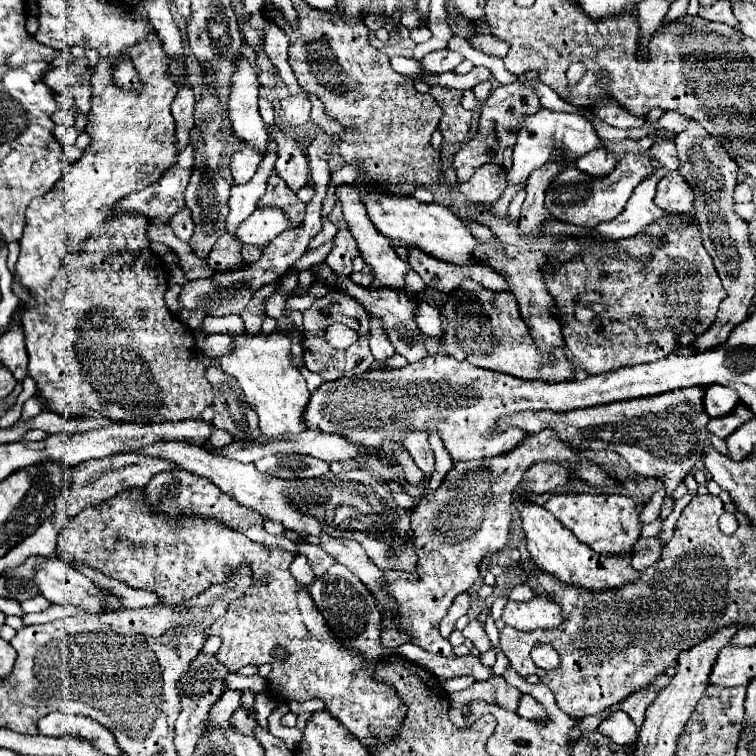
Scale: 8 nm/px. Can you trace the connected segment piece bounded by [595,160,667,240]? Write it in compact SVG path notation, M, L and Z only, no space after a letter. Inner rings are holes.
M651 160L651 164L653 164L653 172L647 174L647 178L643 178L643 182L635 188L635 192L627 200L623 214L619 214L619 218L599 224L595 228L595 230L599 230L601 238L619 240L619 238L633 236L639 230L643 230L645 226L649 226L651 222L655 222L657 218L665 216L665 212L653 204L653 196L655 196L657 182L667 174L667 170L657 160Z

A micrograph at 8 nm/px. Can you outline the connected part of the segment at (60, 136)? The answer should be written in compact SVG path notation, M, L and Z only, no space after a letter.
M56 125L53 133L57 140L65 145L74 145L80 134L74 127L66 127L63 125Z

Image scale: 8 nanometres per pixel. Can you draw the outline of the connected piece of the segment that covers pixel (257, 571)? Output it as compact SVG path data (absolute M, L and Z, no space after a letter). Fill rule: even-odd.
M127 488L109 500L85 506L61 530L57 550L73 554L77 560L85 562L87 566L101 570L106 576L125 582L131 588L151 590L159 596L159 602L163 606L175 606L175 608L179 608L185 600L205 592L207 588L227 582L227 578L231 578L231 574L235 574L239 566L249 566L253 582L247 588L247 594L235 600L227 608L227 614L219 618L219 622L213 622L213 626L207 628L207 636L221 638L221 648L217 650L215 658L231 672L237 672L241 666L247 664L253 666L271 664L273 670L267 676L269 696L284 702L291 702L291 700L305 702L311 698L323 700L327 710L333 710L333 716L339 718L369 752L375 750L377 746L383 746L389 740L395 740L395 734L399 732L399 726L403 724L403 718L407 714L405 704L399 700L393 686L375 680L377 662L369 658L363 660L361 658L363 654L343 646L339 638L333 636L331 628L327 626L327 620L317 610L307 588L299 586L299 582L289 572L289 566L295 558L293 552L287 552L283 548L267 548L265 544L253 542L247 536L231 530L229 526L223 526L221 522L209 518L185 516L185 514L173 518L163 512L151 510L151 504L147 504L143 488ZM277 644L285 646L285 650L289 652L289 660L273 660L271 652Z

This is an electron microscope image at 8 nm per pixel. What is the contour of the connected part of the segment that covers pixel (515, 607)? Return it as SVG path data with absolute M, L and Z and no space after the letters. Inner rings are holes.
M537 594L529 602L513 602L509 600L503 608L501 620L517 630L555 630L563 622L563 614L559 604L551 602L547 594Z

